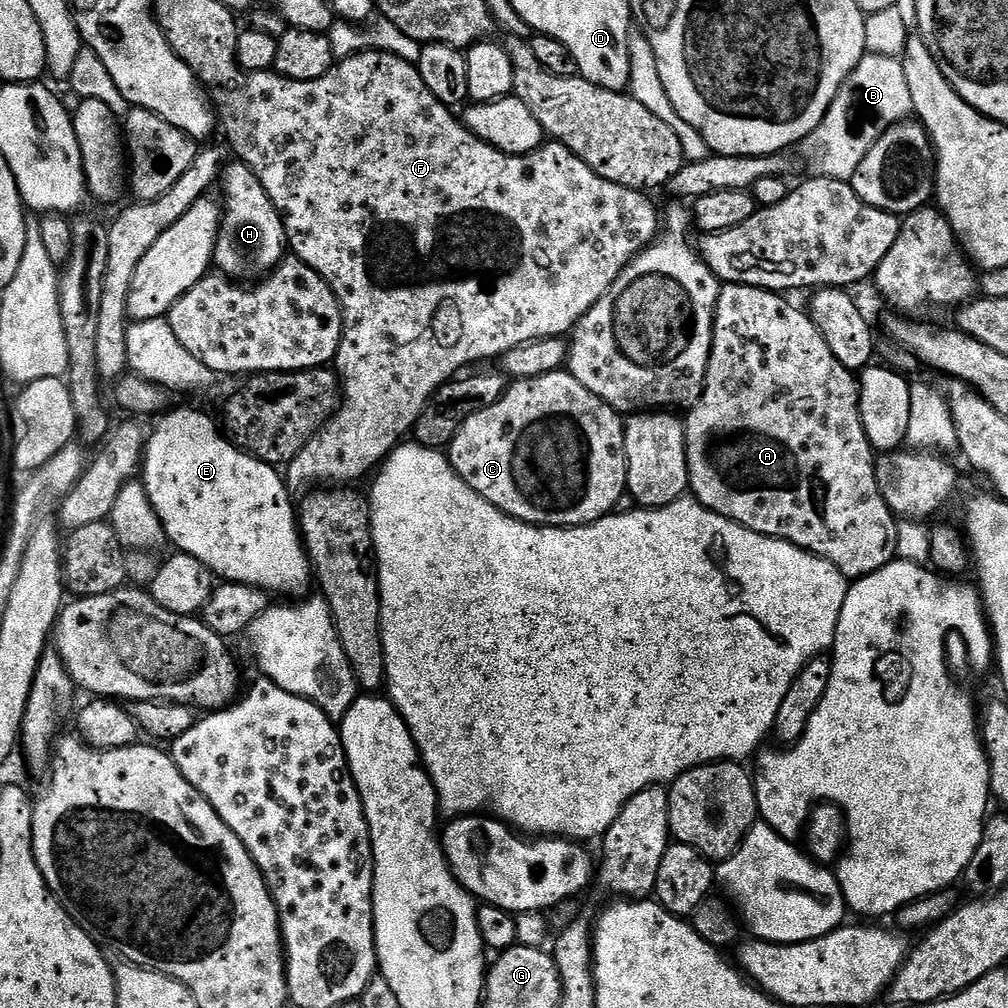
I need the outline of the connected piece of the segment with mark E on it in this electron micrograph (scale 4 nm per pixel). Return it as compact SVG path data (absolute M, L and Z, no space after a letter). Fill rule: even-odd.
M173 407L163 413L155 421L157 424L153 426L152 432L150 428L147 433L142 453L142 483L150 502L154 506L154 510L158 514L158 518L162 522L165 537L170 541L170 544L172 540L174 546L172 548L186 555L192 555L198 562L204 564L208 571L234 584L255 584L257 588L263 588L269 594L302 591L307 586L308 580L310 584L314 573L311 564L308 562L308 554L298 527L298 512L294 507L293 497L288 491L285 477L281 473L279 476L276 473L279 471L273 465L266 463L264 460L257 460L252 453L246 452L242 448L237 448L231 439L218 427L217 421L215 424L206 413L199 412L196 408L175 408Z

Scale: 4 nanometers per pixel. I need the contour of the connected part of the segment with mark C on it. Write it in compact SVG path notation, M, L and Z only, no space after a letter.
M567 370L547 372L541 376L529 376L509 383L508 391L494 406L486 406L473 416L467 416L446 445L446 455L454 470L486 502L498 506L498 510L515 520L525 520L528 524L539 524L550 528L577 528L579 524L592 524L612 512L612 507L621 498L628 487L628 463L624 449L624 420L621 413L610 407L602 398L598 398L578 378L574 378Z

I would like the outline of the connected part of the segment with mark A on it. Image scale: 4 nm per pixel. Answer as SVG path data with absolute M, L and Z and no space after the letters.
M725 283L720 290L720 297L716 303L716 317L712 323L712 353L710 354L710 362L708 363L708 373L704 379L704 393L698 398L698 402L692 405L686 416L684 425L684 437L686 438L686 458L688 459L688 486L691 495L699 500L704 507L717 512L720 516L725 516L728 520L733 520L736 524L741 524L743 528L754 530L763 536L775 536L778 540L789 540L790 543L796 544L803 548L806 552L812 552L816 556L821 556L824 560L829 560L834 566L838 566L838 570L842 575L849 578L859 578L868 576L871 572L877 572L882 566L891 564L896 556L896 530L898 527L897 517L891 508L884 501L884 495L880 493L880 487L876 481L876 462L874 459L874 449L872 443L866 438L866 430L862 426L862 418L860 417L860 386L857 377L846 366L842 366L842 362L838 362L838 358L834 358L834 354L830 350L830 346L826 346L826 338L822 338L822 334L818 330L818 326L814 326L811 315L807 311L804 312L800 308L795 308L781 293L769 292L766 288L755 288L749 284L730 284Z

